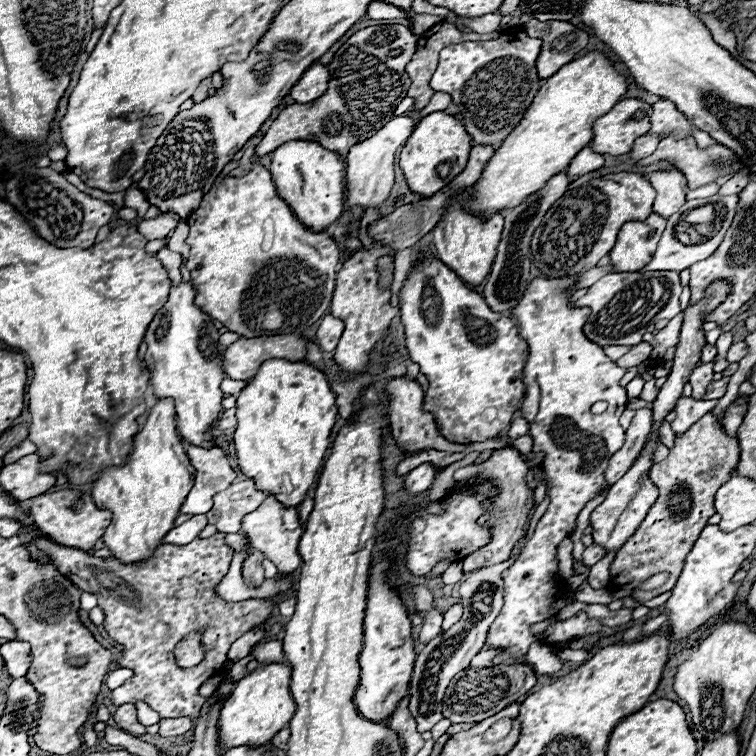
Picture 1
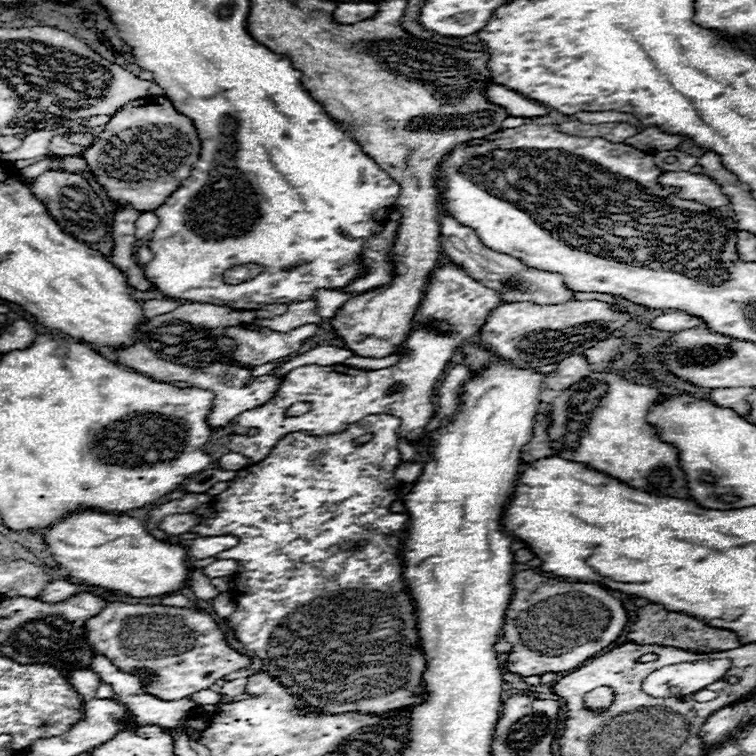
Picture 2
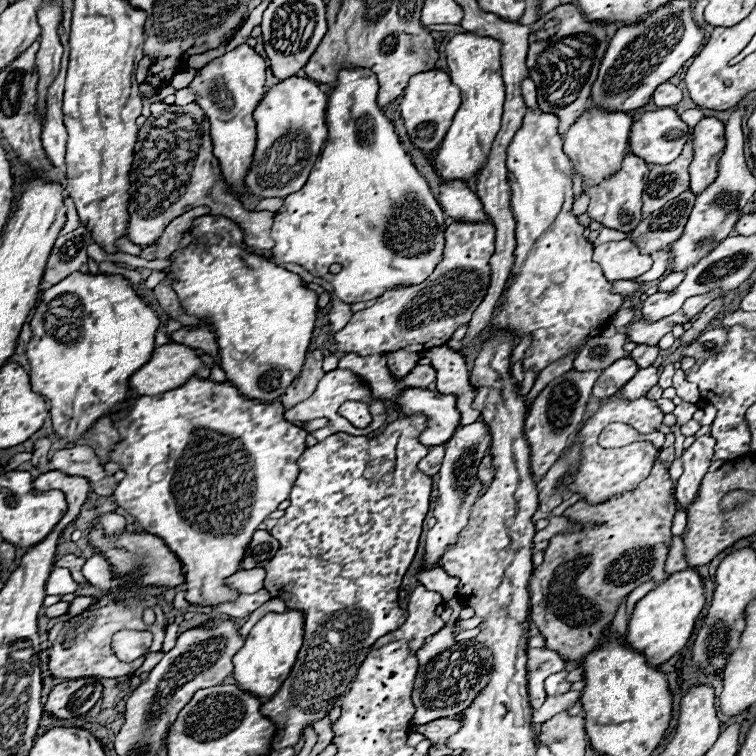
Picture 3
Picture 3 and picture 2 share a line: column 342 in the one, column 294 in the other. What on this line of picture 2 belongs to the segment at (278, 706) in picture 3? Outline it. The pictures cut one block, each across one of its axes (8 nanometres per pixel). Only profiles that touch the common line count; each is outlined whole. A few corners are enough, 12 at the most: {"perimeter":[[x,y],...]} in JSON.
{"perimeter":[[394,416],[294,432],[194,534],[308,706],[426,700]]}

